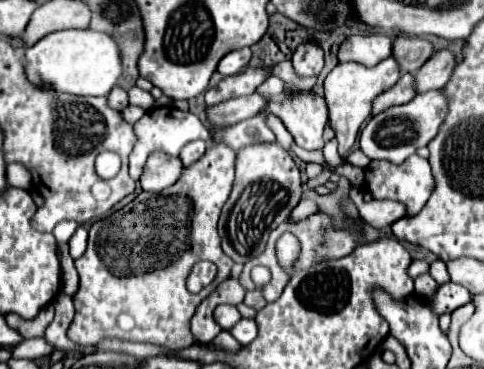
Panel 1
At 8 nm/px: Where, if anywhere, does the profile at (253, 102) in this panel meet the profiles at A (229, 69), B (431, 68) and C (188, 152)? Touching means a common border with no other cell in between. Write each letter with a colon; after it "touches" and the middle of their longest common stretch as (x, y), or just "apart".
A: apart
B: apart
C: apart

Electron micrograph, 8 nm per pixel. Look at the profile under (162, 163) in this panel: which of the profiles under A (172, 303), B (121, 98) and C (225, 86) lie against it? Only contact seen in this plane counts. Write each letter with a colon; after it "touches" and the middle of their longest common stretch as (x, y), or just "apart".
A: touches (166, 187)
B: apart
C: apart

